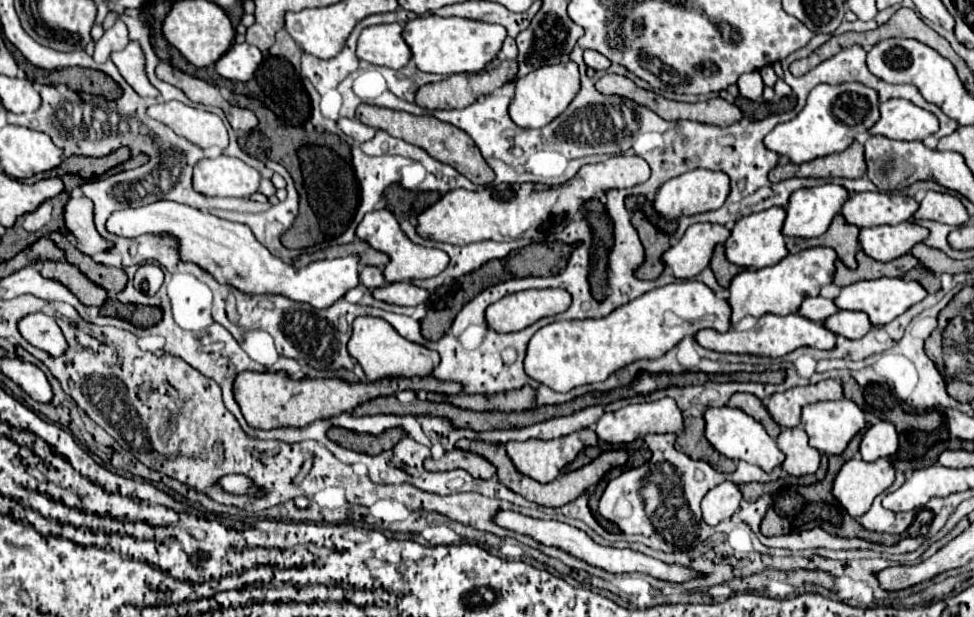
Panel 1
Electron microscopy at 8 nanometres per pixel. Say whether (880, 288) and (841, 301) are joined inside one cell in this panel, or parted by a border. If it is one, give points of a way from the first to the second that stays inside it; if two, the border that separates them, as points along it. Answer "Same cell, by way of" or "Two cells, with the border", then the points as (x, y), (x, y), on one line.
Same cell, by way of (861, 295)

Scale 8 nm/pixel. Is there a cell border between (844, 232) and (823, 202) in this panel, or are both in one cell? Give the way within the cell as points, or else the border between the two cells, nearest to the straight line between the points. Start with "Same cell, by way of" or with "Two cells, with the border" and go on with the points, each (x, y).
Two cells, with the border (800, 239), (820, 237), (820, 235), (825, 234), (825, 232), (830, 228), (830, 225), (833, 223), (834, 217), (836, 217), (836, 215), (841, 214)

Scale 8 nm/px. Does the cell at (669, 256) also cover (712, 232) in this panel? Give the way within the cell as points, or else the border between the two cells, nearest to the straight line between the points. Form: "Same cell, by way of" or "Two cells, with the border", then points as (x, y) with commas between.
Same cell, by way of (690, 252)

